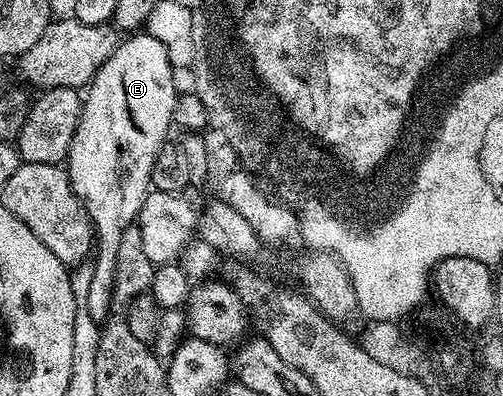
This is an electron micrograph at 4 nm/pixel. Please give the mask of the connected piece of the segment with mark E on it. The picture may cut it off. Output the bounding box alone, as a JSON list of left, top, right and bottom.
[67,32,177,323]

